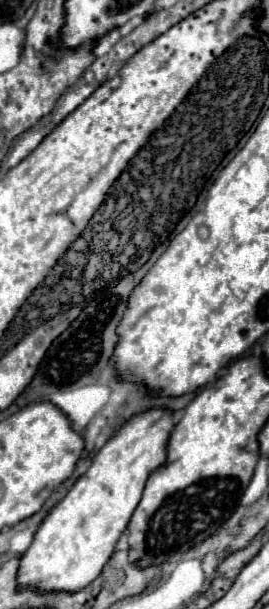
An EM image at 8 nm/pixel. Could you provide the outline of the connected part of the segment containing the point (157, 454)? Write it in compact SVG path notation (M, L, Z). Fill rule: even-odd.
M149 410L145 414L133 416L93 458L89 470L83 478L69 478L62 485L71 485L67 496L53 508L51 516L47 516L37 528L31 546L19 560L17 570L17 588L29 588L35 592L79 592L87 588L103 570L109 556L115 550L117 540L125 532L125 522L129 522L129 514L133 514L133 506L141 500L141 490L145 488L145 478L149 478L149 470L165 458L165 438L169 438L169 430L173 428L175 414L171 410Z

